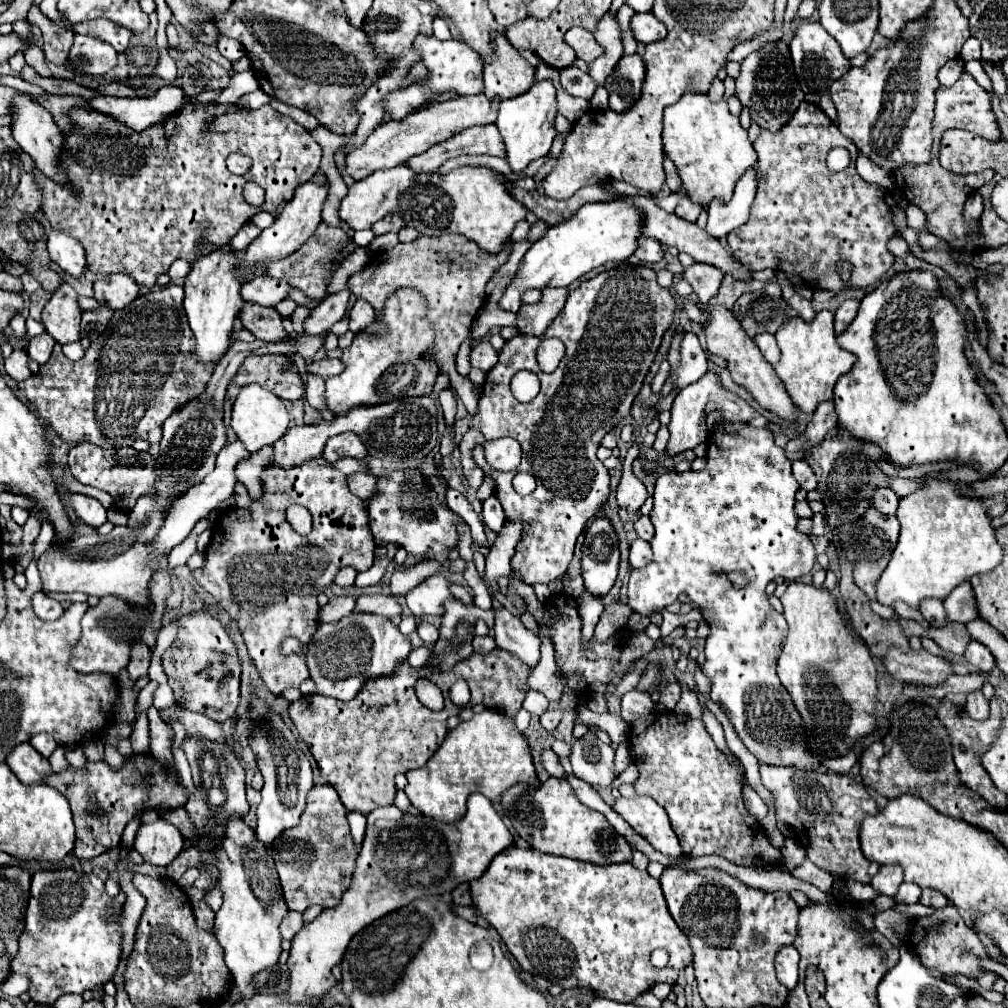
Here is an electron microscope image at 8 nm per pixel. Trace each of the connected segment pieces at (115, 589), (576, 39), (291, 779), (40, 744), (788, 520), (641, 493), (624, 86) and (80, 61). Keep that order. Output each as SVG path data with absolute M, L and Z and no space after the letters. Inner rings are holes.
M142 497L134 511L130 513L128 527L114 527L112 535L84 535L72 537L62 545L52 545L46 553L38 557L38 571L42 577L44 593L74 593L82 591L86 595L106 597L118 595L138 609L148 607L146 587L150 581L152 565L150 565L150 539L154 539L158 527L162 525L172 503L166 499L152 501Z
M572 27L566 35L564 35L564 41L570 43L570 47L576 51L576 55L580 59L584 59L586 63L594 61L594 57L600 57L604 51L602 47L598 45L598 41L594 39L594 35L582 27Z
M252 699L250 715L270 719L270 727L258 729L250 739L250 747L256 753L258 769L264 775L264 787L260 791L262 801L256 809L256 837L266 847L270 847L270 843L274 843L274 839L278 835L282 835L282 831L296 827L296 823L306 807L306 795L314 787L312 785L312 767L310 767L308 757L302 753L302 749L298 745L298 735L296 735L294 727L284 723L280 715L272 713L264 701Z
M38 733L30 739L30 745L44 757L50 757L54 753L54 749L58 747L58 743L54 741L52 735L46 735L46 733Z
M720 421L710 437L708 437L708 455L706 455L706 467L702 471L684 471L684 473L678 473L678 471L666 471L658 477L656 481L656 489L654 489L654 509L650 513L650 519L652 519L652 525L656 529L650 545L652 545L652 551L654 551L654 557L652 561L642 567L642 569L632 569L630 573L630 581L628 581L628 605L634 613L640 613L644 617L650 617L652 613L656 611L662 611L664 607L668 607L670 603L674 603L678 599L678 595L688 595L690 601L694 601L698 607L700 607L700 613L702 617L706 619L706 623L710 625L710 635L706 639L706 661L702 665L702 671L706 677L710 677L712 681L712 701L716 701L724 713L728 715L728 719L732 721L738 737L742 739L742 743L746 745L746 749L760 761L760 763L768 763L768 765L784 765L784 767L796 767L796 769L816 769L820 765L818 759L814 759L810 753L808 753L808 747L806 747L806 735L804 735L804 729L802 729L802 721L800 721L800 715L798 711L794 709L792 705L792 699L788 695L788 691L784 689L782 693L782 683L776 675L776 661L778 661L778 655L780 655L780 649L782 649L782 643L786 639L786 631L788 631L788 625L786 625L786 619L782 613L778 613L776 609L770 607L768 603L768 595L766 595L766 585L776 579L776 577L786 577L786 579L792 579L792 577L802 577L806 573L812 571L814 563L816 563L816 549L814 549L814 543L810 541L808 535L800 533L796 527L798 527L798 515L794 513L794 495L798 491L798 483L792 475L792 463L790 459L786 457L784 449L778 447L774 443L774 437L770 433L768 427L752 427L750 423L744 423L744 421ZM712 569L716 571L722 571L722 575L714 575ZM730 571L742 571L744 577L748 579L748 583L742 587L742 589L736 589L728 579L726 579L726 573Z
M634 443L629 448L623 462L622 479L620 479L620 485L616 491L616 499L618 499L620 509L624 509L628 513L638 513L648 497L644 483L632 473L632 464L640 454L640 447L639 443Z
M624 55L606 81L610 93L610 109L616 113L628 111L642 95L644 85L644 63L638 55Z
M76 35L68 63L80 73L104 75L116 65L116 57L118 53L108 43L86 35Z

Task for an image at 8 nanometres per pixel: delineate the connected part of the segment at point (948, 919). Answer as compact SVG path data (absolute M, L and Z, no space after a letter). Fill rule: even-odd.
M954 905L938 909L936 913L932 913L928 917L916 919L914 925L910 927L910 945L914 947L914 951L918 953L920 961L926 967L936 967L946 975L960 973L970 979L978 979L978 975L984 973L982 959L990 957L986 947L978 939L978 935L964 923L964 919L960 917L960 913Z

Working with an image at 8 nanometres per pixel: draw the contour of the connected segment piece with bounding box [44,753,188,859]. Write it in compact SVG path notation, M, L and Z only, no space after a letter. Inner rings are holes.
M152 753L130 755L124 759L122 767L110 767L104 759L88 761L84 769L68 767L60 773L46 775L44 783L58 789L70 803L76 825L74 853L78 859L94 859L100 853L118 847L122 831L134 815L150 809L174 811L188 801L188 789L178 777L170 775L170 769Z

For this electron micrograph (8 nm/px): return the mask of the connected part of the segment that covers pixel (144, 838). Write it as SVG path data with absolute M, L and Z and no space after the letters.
M158 819L156 823L140 825L134 849L144 857L146 863L168 867L184 849L184 839L174 825Z

